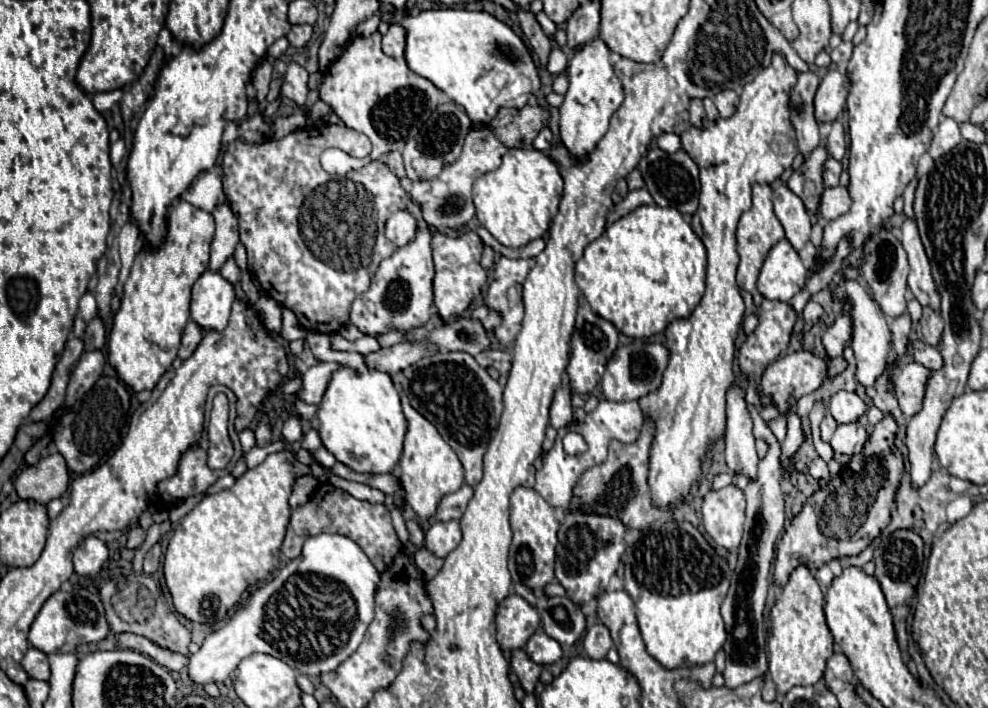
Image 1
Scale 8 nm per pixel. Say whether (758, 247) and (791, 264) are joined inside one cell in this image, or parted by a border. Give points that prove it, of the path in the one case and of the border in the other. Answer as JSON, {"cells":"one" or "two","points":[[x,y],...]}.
{"cells":"two","points":[[757,291],[760,270],[768,252],[785,237]]}

